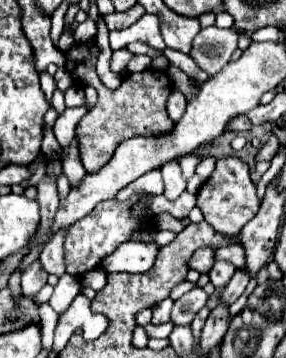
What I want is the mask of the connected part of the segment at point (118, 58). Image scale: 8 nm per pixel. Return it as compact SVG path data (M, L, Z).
M128 48L114 50L114 54L112 54L112 62L110 62L110 68L112 68L112 72L120 74L120 72L126 68L126 64L132 60L132 56L134 56L134 54L132 54Z

